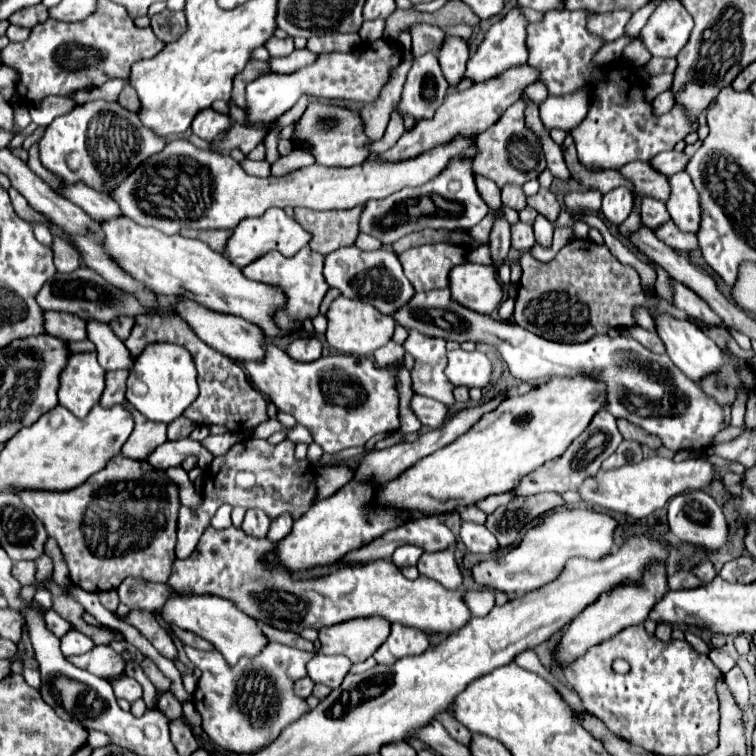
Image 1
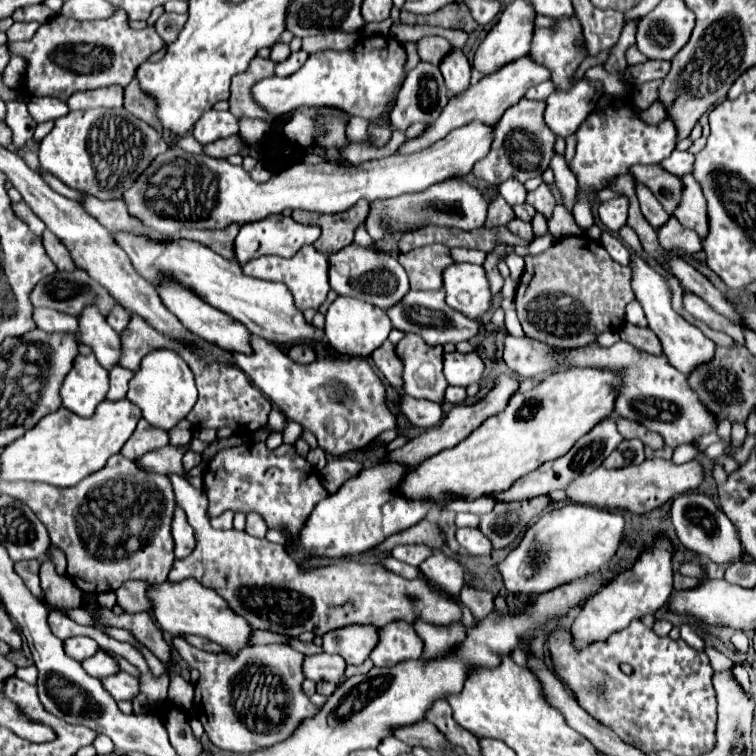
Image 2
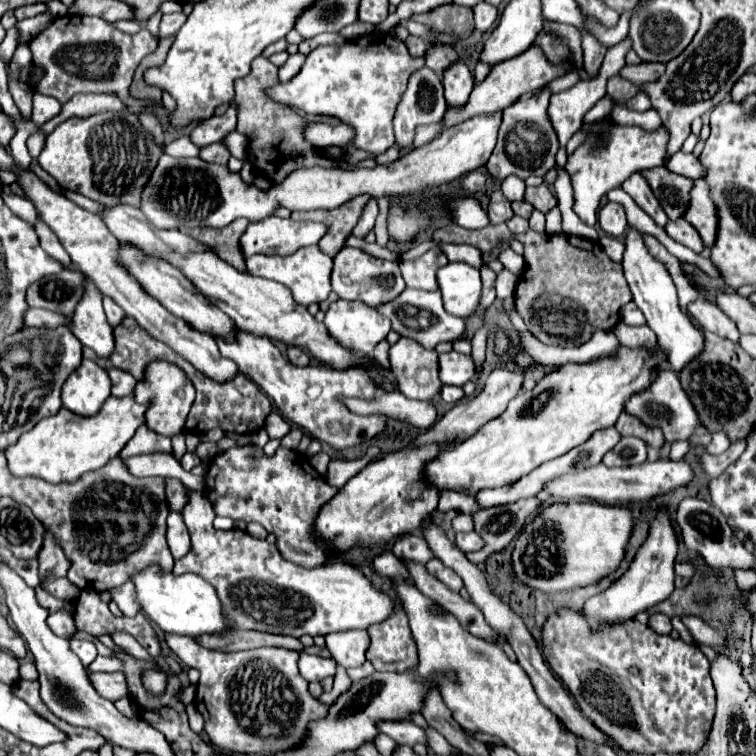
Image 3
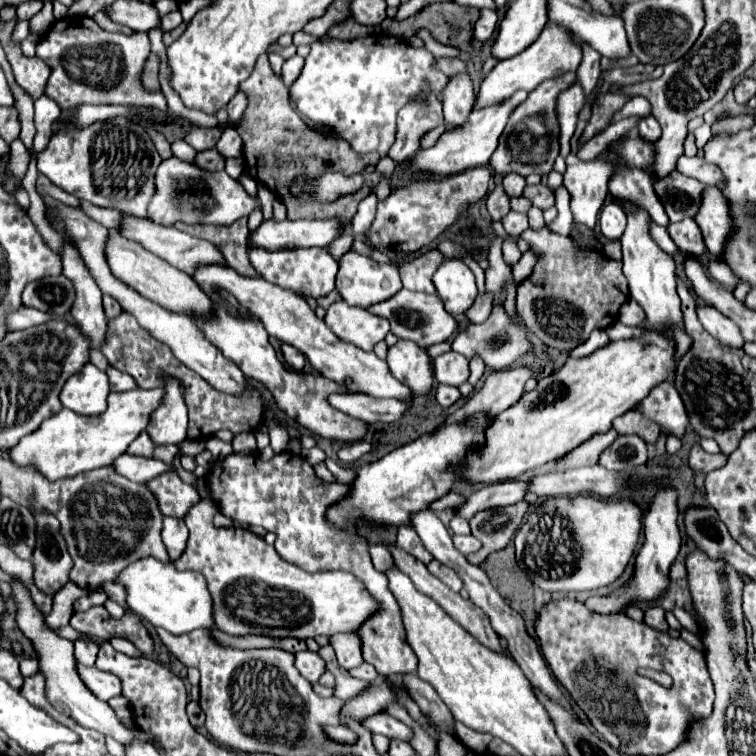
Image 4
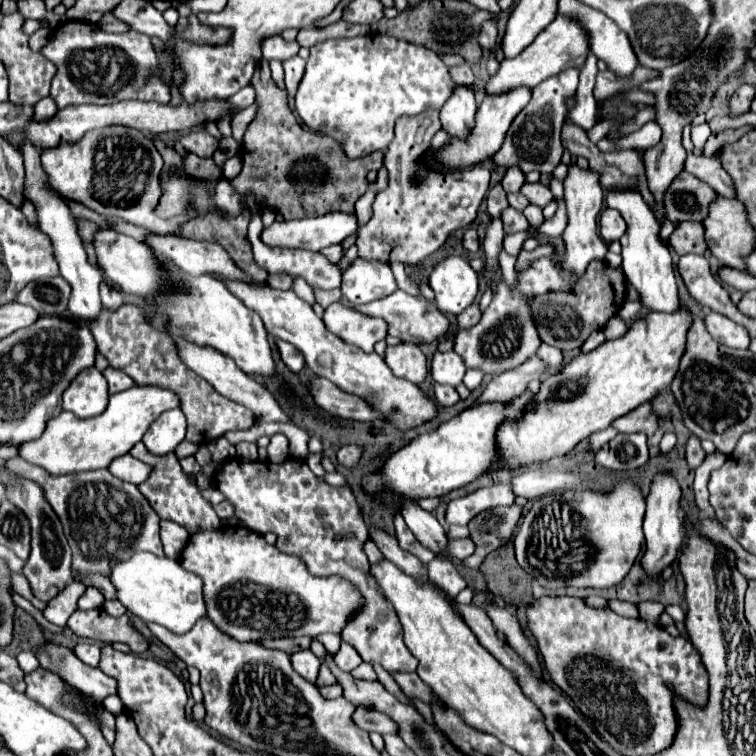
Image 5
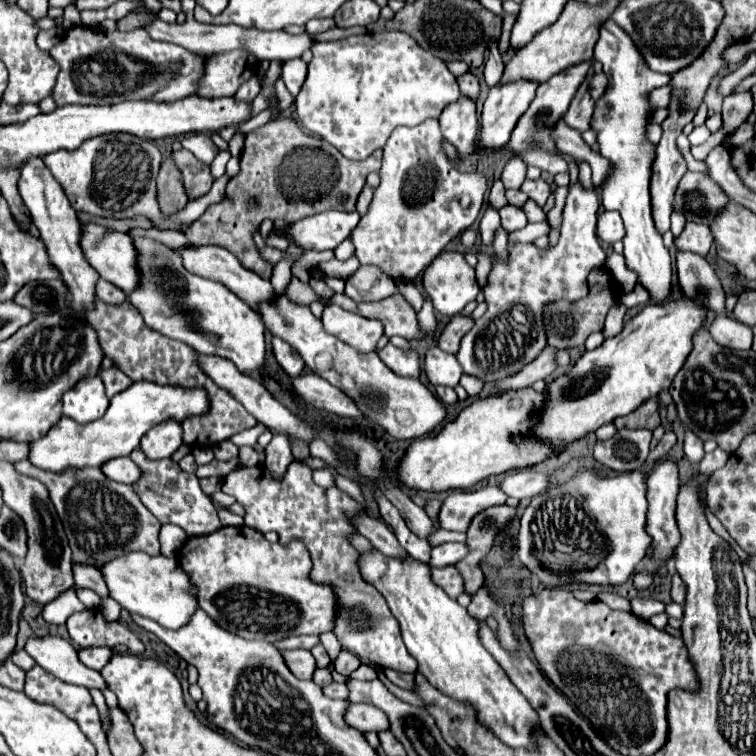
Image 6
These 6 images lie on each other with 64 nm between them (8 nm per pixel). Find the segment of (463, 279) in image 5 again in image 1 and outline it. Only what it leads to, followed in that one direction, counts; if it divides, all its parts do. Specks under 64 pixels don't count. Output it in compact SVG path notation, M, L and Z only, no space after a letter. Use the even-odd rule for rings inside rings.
M458 264L450 270L448 280L450 298L478 314L492 314L504 296L502 286L496 284L492 266Z

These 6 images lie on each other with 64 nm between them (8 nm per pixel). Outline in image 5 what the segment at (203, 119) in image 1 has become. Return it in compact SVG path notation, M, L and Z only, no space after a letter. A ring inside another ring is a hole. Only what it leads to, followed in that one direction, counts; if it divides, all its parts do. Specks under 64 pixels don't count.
M252 84L244 86L240 92L236 92L236 94L230 98L230 102L236 106L236 110L244 110L246 106L254 104L254 100L256 100L256 92L254 92ZM192 130L188 132L186 136L180 138L180 144L188 150L188 152L194 152L198 156L212 156L218 148L218 142L206 132L206 130Z

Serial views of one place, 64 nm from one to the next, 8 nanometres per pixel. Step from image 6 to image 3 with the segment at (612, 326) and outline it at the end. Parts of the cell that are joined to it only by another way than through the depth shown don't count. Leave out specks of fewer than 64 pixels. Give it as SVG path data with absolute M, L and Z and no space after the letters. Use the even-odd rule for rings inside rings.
M618 322L616 328L612 330L618 338L620 344L630 344L630 346L656 346L656 336L648 326L628 326L624 322Z

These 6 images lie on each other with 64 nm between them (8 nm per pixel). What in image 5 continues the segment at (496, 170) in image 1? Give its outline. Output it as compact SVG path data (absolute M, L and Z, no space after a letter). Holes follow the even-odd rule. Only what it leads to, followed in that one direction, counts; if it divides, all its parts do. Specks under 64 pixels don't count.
M568 68L534 88L530 104L524 108L524 112L520 112L520 116L516 116L502 148L494 154L494 162L498 166L508 168L512 164L520 164L524 172L538 170L538 172L552 174L552 170L562 160L564 150L560 148L560 124L566 118L566 100L576 94L578 76L580 76L580 68Z

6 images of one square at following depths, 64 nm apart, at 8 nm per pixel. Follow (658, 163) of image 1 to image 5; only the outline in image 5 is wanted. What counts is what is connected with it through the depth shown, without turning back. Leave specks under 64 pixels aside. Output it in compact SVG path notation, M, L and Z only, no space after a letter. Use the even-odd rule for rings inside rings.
M688 146L688 160L686 160L684 170L688 170L694 176L700 176L700 180L712 184L712 188L716 188L716 192L720 192L720 196L736 198L734 182L732 182L730 174L724 170L724 166L722 166L722 162L716 154L712 154L712 156L694 156L690 146Z

